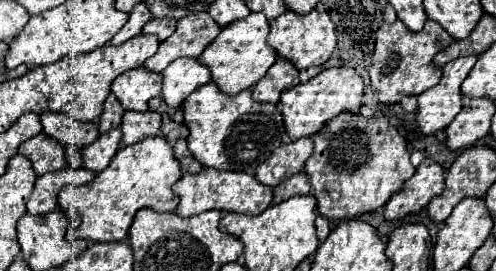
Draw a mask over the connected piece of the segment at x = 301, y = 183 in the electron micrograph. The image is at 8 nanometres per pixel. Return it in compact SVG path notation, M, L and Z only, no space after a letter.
M298 172L274 188L274 202L278 204L278 202L288 200L292 196L308 194L308 190L310 190L310 176L306 172Z

